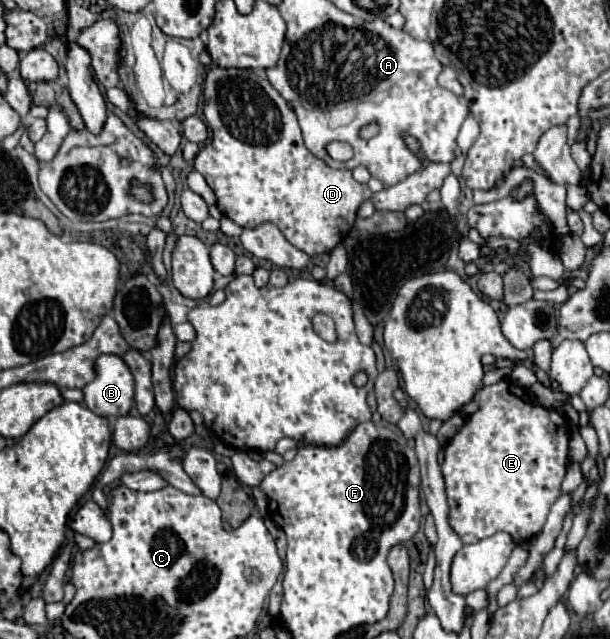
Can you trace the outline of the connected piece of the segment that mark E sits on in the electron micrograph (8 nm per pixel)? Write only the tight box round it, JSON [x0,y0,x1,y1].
[442,381,570,543]

